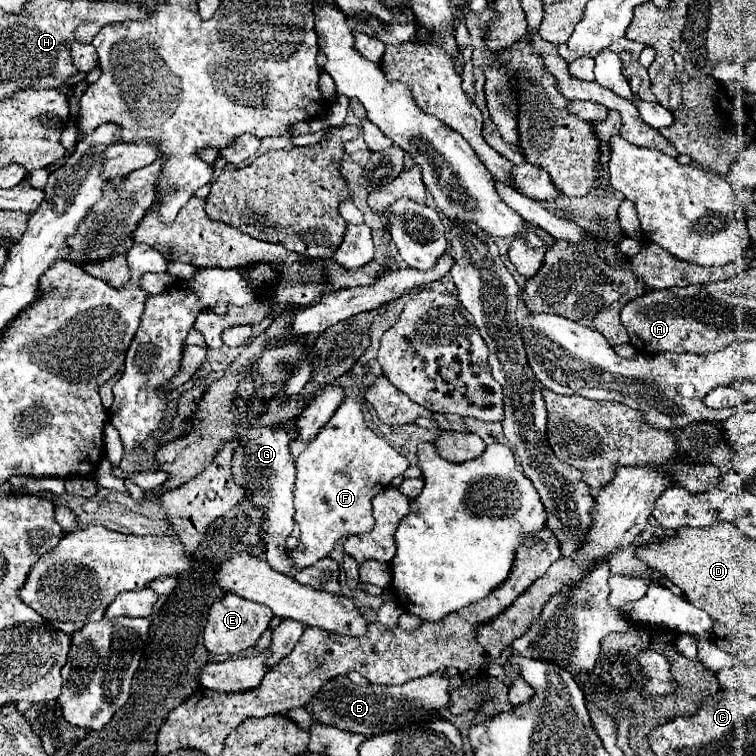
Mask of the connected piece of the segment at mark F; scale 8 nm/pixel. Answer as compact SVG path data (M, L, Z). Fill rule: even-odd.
M355 394L347 398L339 410L333 414L333 418L319 430L319 434L305 446L305 450L295 460L297 466L297 480L295 480L295 522L301 530L299 534L299 546L295 550L289 550L289 558L293 562L293 572L303 570L311 564L315 564L321 558L327 558L333 550L333 544L341 536L349 534L363 534L371 532L375 520L371 516L371 496L379 492L379 488L385 488L391 484L393 478L401 476L409 468L409 460L401 456L395 448L391 448L385 440L375 436L365 420L361 410L363 400L359 400Z

